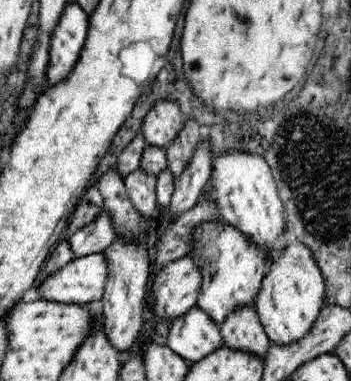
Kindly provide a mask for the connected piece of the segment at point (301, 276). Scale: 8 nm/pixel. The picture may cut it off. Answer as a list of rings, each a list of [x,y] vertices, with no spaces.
[[[303,243],[288,245],[284,252],[269,262],[254,301],[259,320],[271,343],[288,344],[306,336],[324,307],[325,279],[310,248]]]

